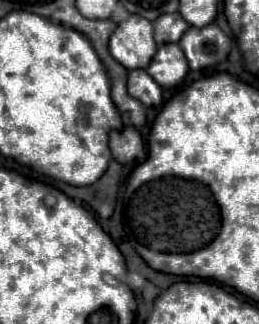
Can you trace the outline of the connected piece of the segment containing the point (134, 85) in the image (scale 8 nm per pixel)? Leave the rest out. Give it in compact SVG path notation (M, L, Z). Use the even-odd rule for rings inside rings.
M131 70L127 80L127 90L133 98L141 100L145 106L159 106L163 102L161 86L151 80L151 76L145 70Z

